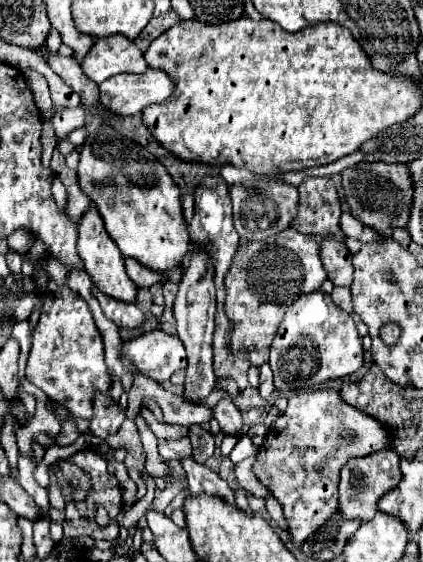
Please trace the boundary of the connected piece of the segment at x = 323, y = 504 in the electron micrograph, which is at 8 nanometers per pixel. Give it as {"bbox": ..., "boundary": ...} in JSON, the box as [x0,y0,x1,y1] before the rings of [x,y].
{"bbox":[253,388,391,546],"boundary":[[[331,388],[303,390],[289,398],[285,414],[271,426],[253,466],[259,482],[279,500],[295,546],[301,546],[337,512],[339,470],[351,458],[369,456],[391,444],[389,430],[345,404]]]}

